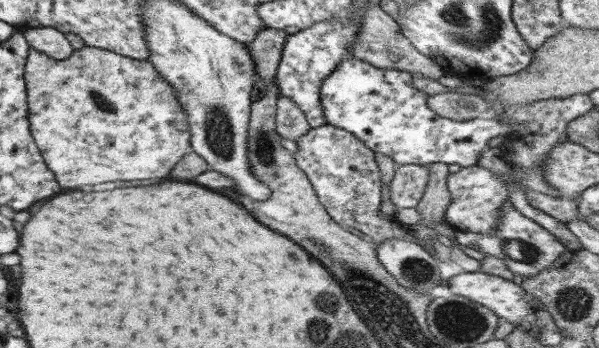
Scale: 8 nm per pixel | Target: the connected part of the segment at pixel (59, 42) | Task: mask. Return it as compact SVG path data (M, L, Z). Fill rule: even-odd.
M28 27L24 29L23 35L30 48L57 60L69 58L74 51L65 33L59 32L56 28Z

